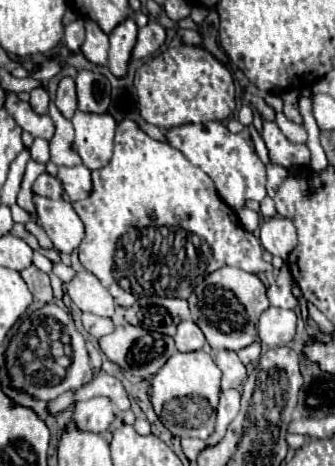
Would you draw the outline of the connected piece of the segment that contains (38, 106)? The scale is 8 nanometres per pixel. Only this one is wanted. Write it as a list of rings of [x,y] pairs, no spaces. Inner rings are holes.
[[[38,86],[30,92],[30,106],[34,112],[40,112],[40,114],[48,114],[48,102],[50,102],[50,96],[48,96],[48,88],[46,86]]]

